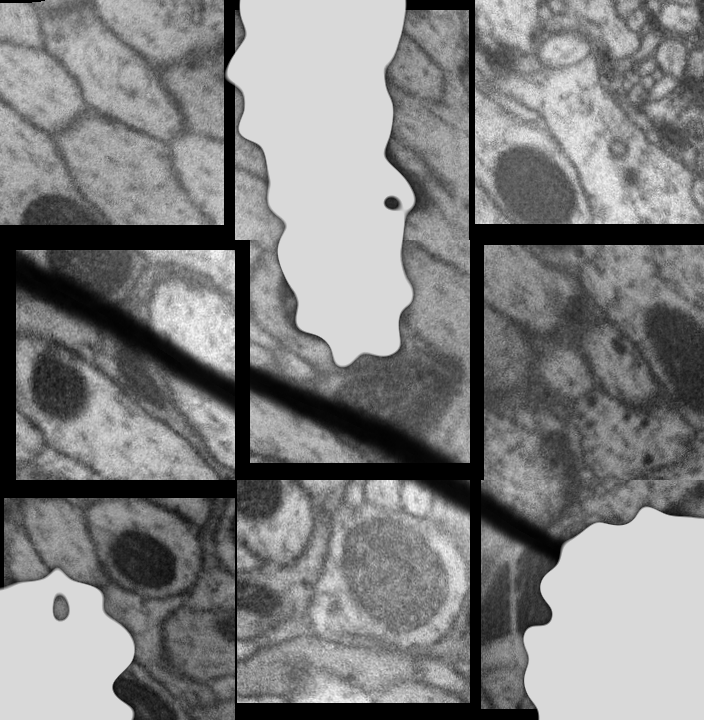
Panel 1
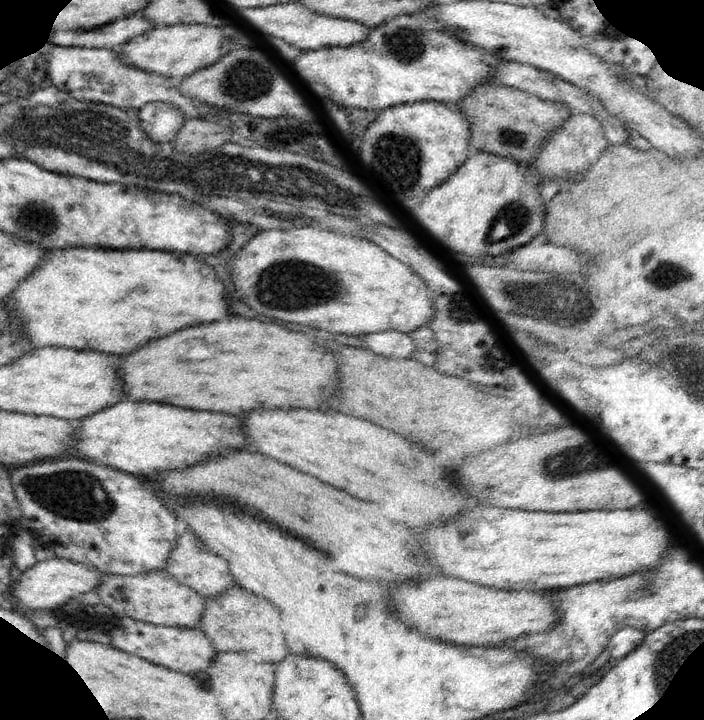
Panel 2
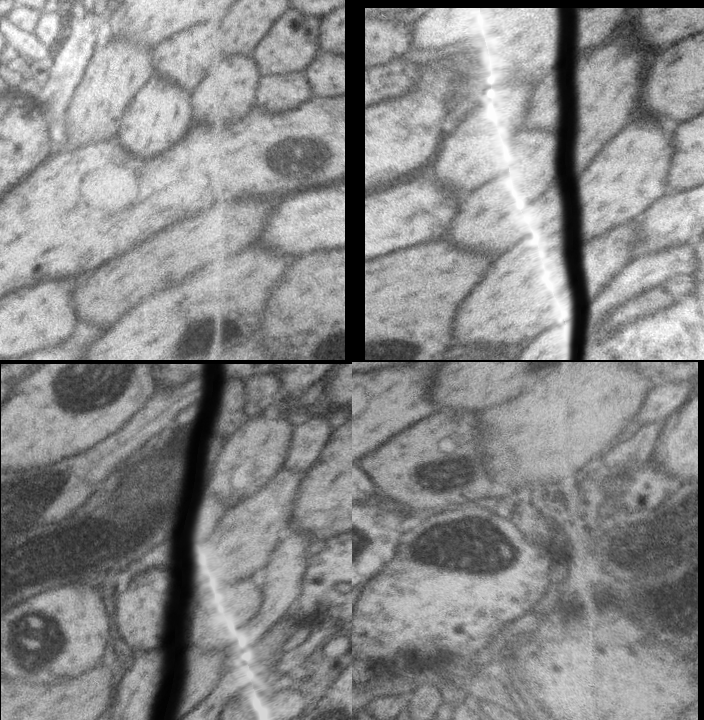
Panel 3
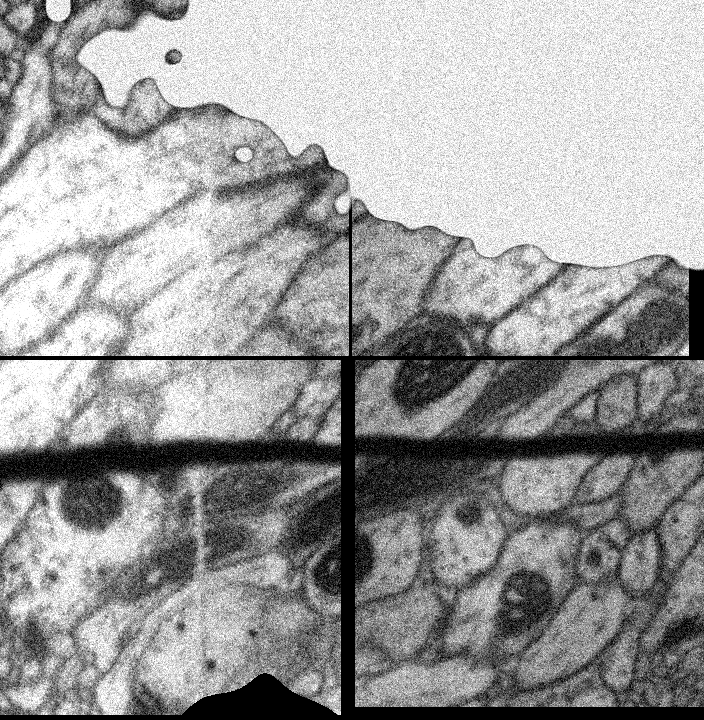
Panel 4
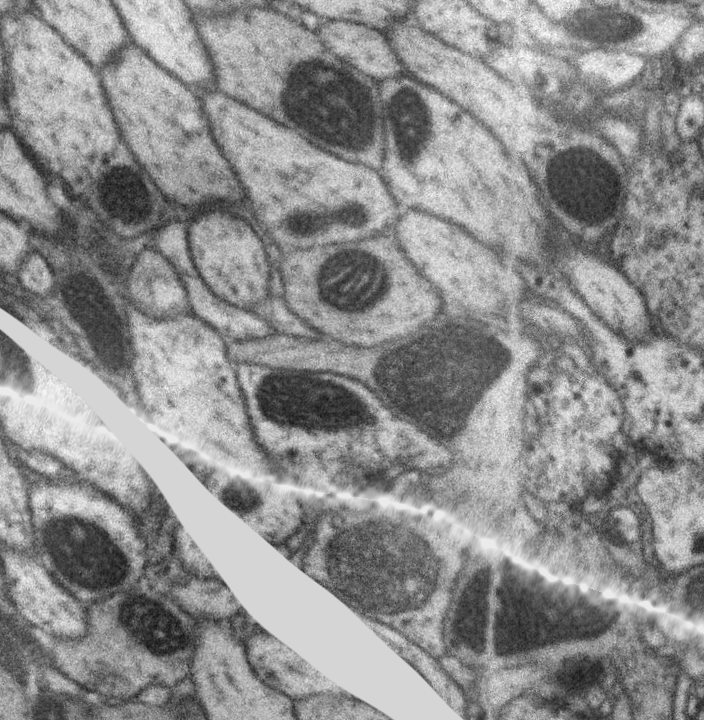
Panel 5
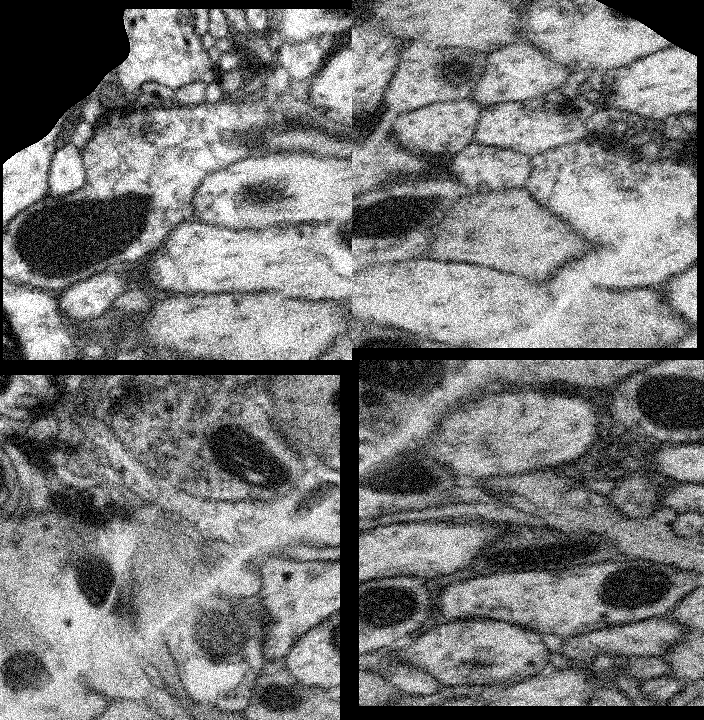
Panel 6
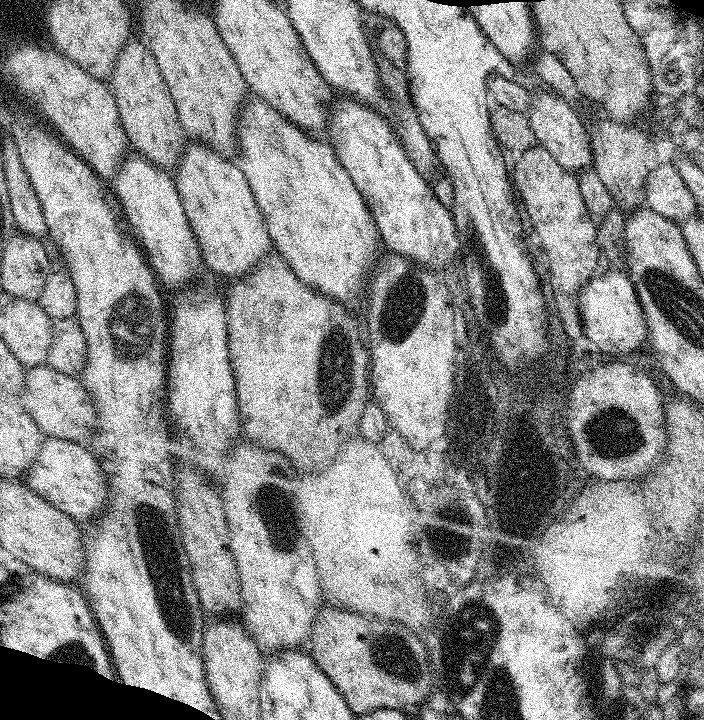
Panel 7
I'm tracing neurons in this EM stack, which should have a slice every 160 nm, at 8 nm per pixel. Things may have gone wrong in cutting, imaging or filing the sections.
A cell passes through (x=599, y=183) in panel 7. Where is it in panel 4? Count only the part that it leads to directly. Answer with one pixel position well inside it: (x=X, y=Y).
(x=605, y=481)

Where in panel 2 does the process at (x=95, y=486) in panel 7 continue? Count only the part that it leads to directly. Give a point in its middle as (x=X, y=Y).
(x=315, y=698)

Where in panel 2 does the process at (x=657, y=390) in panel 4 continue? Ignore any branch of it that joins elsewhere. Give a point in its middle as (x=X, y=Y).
(x=162, y=120)

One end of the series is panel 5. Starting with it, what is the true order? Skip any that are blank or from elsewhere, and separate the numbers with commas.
5, 1, 6, 2, 4, 3, 7

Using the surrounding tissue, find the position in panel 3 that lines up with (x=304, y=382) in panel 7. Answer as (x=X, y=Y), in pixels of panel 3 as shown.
(x=325, y=331)

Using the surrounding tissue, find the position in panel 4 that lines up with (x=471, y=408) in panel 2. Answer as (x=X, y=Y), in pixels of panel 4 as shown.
(x=226, y=414)

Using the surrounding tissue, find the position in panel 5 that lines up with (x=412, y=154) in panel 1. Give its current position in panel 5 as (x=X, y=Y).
(x=469, y=123)

